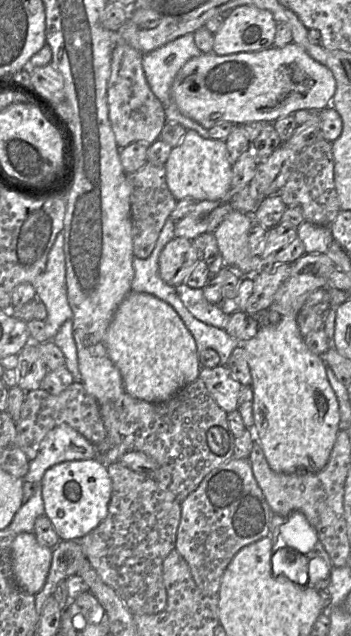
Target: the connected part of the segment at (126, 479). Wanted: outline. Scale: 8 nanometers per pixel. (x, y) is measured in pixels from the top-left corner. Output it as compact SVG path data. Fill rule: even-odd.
M120 462L111 463L107 467L107 470L108 470L109 476L112 480L112 493L111 493L111 499L110 499L109 507L108 507L108 514L107 514L106 518L95 529L93 529L91 532L89 532L88 534L83 536L81 539L71 539L71 540L77 540L81 544L81 546L83 547L84 553L86 555L86 558L88 559L88 561L90 562L92 567L95 569L95 571L98 573L98 575L100 576L102 581L115 590L115 592L118 594L118 596L121 598L121 600L124 602L124 604L128 607L128 609L133 614L153 615L153 614L159 613L165 608L166 602L167 602L167 593L166 593L166 589L165 589L164 582L163 582L163 570L162 570L163 561L168 556L168 554L175 548L176 537L177 537L177 529L178 529L178 525L179 525L180 517L181 517L181 503L176 500L176 498L175 498L175 496L172 492L170 492L168 490L164 490L163 488L161 488L159 486L159 484L154 479L152 479L151 477L149 477L147 475L135 472L132 469L124 466Z

